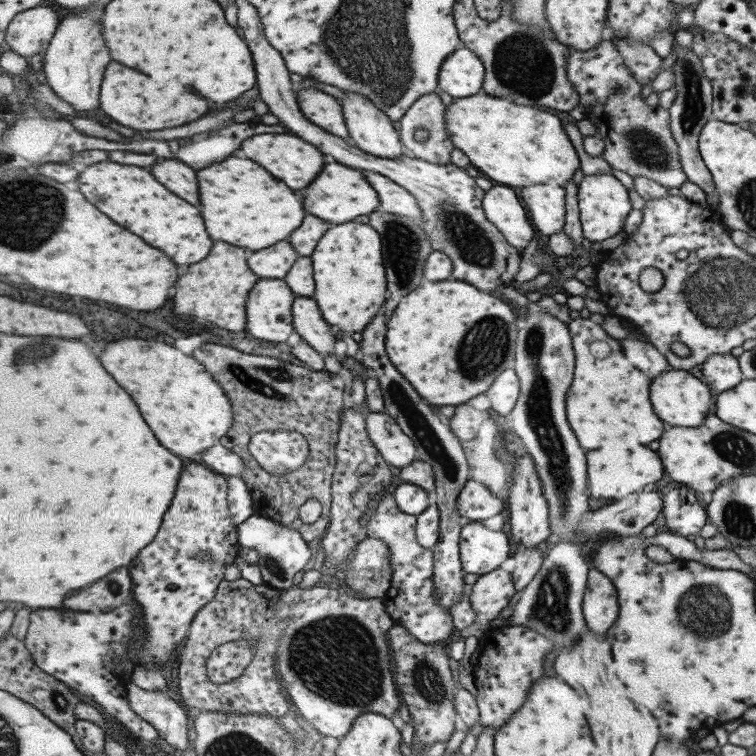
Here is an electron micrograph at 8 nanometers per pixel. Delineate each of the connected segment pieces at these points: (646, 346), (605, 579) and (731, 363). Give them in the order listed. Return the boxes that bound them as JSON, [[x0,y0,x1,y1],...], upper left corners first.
[[621,333,673,376],[584,569,620,635],[701,353,742,394]]

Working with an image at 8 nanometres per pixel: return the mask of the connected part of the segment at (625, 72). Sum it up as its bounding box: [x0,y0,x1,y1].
[568,40,688,188]

